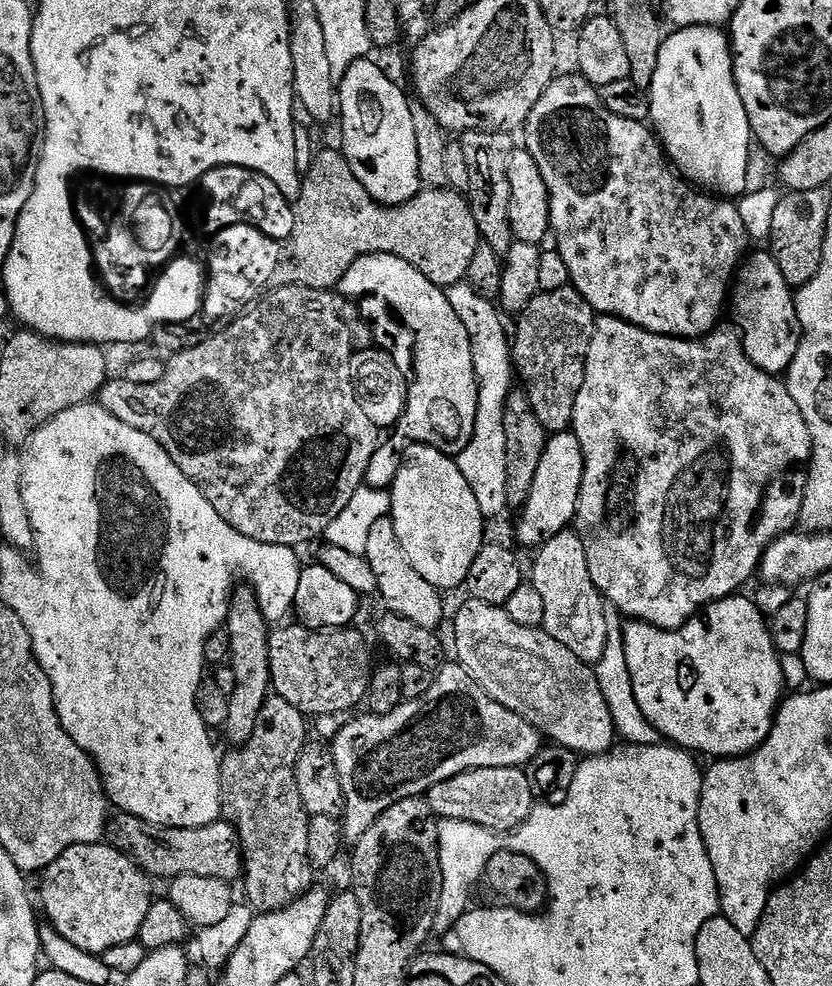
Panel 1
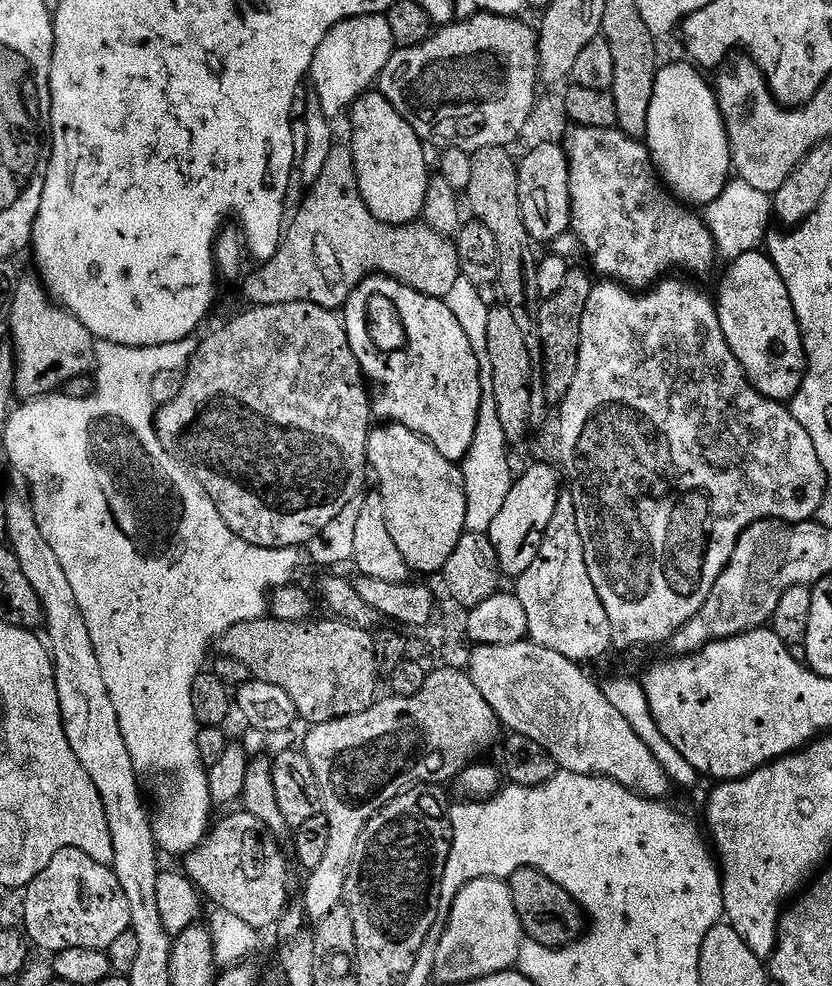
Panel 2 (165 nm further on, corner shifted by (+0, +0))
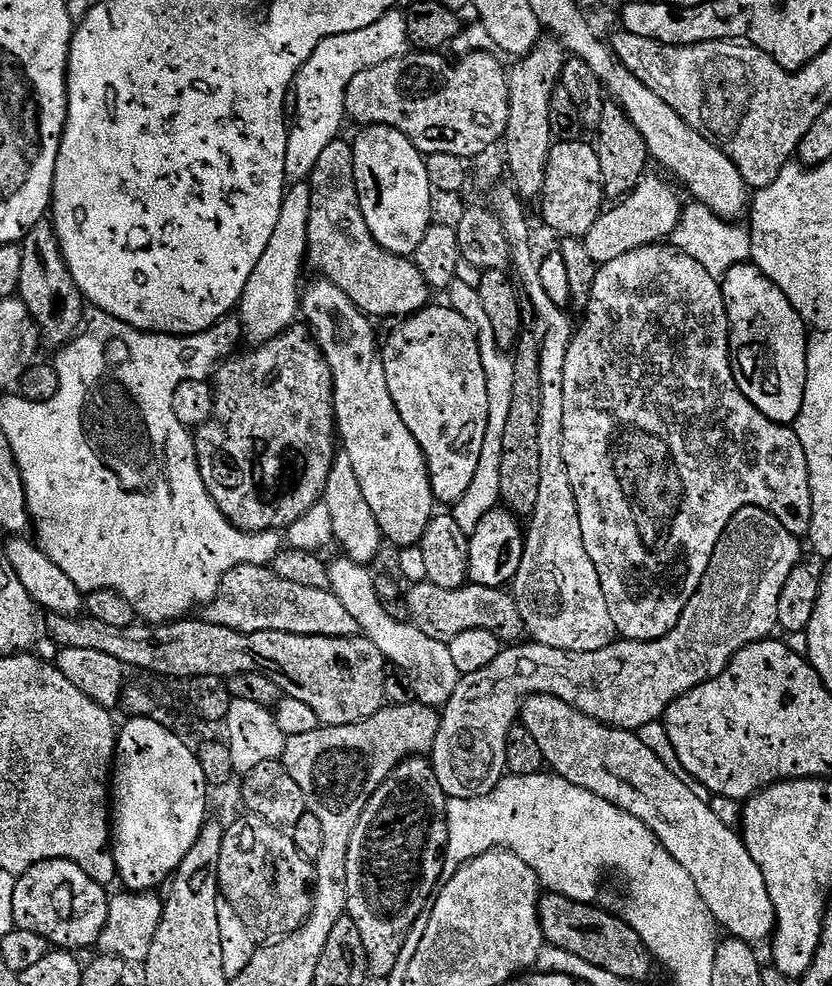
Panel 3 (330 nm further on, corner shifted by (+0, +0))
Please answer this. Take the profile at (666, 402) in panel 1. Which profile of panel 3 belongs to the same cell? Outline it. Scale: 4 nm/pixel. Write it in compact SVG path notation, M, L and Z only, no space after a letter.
M661 242L659 244L647 244L638 250L630 250L630 254L622 254L622 258L614 258L614 262L599 265L594 278L594 290L590 294L590 302L583 316L584 325L581 328L579 325L575 329L572 345L566 354L566 386L564 387L566 411L562 417L562 459L566 462L566 470L570 474L570 486L574 490L574 502L578 506L578 522L582 526L582 542L586 546L586 554L590 554L590 562L594 562L594 570L598 570L598 578L602 582L602 594L606 594L606 606L610 606L610 618L614 618L617 633L626 640L657 640L670 634L670 630L674 630L678 618L682 618L682 610L686 610L686 602L690 602L690 598L694 598L694 590L698 590L698 586L710 566L710 558L714 554L716 544L722 538L730 518L734 518L734 514L738 514L738 510L761 508L774 514L774 518L778 518L778 522L782 522L782 526L786 526L786 530L790 530L790 534L804 538L811 533L814 498L810 490L810 470L806 466L806 450L802 450L802 442L798 442L795 427L779 424L766 418L766 414L762 414L762 410L753 406L746 398L746 394L740 392L738 382L732 373L734 352L728 346L728 315L724 305L724 289L721 281L717 277L711 276L706 270L702 270L702 266L698 266L698 262L694 262L694 258L690 258L667 243Z

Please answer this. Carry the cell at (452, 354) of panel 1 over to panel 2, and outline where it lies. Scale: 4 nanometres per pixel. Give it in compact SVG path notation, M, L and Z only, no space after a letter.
M379 274L369 276L352 291L342 309L344 322L354 322L356 304L372 292L381 292L383 296L396 300L400 312L404 312L408 333L412 335L412 369L408 372L404 388L382 398L384 412L388 415L385 417L429 440L442 458L463 461L474 442L474 430L478 426L482 407L480 360L474 354L474 346L470 346L470 338L466 338L466 330L462 330L458 318L450 314L450 306L441 297L427 296Z

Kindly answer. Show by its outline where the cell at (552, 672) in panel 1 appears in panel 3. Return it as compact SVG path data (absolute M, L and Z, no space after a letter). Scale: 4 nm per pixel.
M529 696L524 701L521 709L519 719L526 726L526 730L530 730L530 734L534 734L534 738L538 742L538 747L542 749L544 755L545 765L555 775L561 776L566 782L570 782L574 786L582 786L582 790L590 790L590 794L598 794L598 798L606 798L606 802L610 802L614 806L618 806L622 810L626 810L626 814L634 814L634 818L638 818L645 826L650 829L654 835L660 839L660 845L667 850L682 866L682 870L686 870L686 874L690 874L694 878L694 886L698 886L698 894L702 898L702 902L706 902L706 906L710 910L712 917L716 919L717 925L721 929L724 928L729 937L738 940L747 940L749 942L757 942L756 940L767 941L771 937L776 927L776 914L774 912L774 902L770 900L770 894L768 893L768 887L766 886L766 878L762 878L762 870L758 870L758 862L754 862L754 858L750 858L750 850L746 850L743 839L735 827L726 825L721 819L715 815L711 809L708 800L698 798L697 794L694 794L692 784L688 780L675 777L659 760L658 755L654 754L639 740L635 731L626 728L611 728L609 724L603 724L598 722L594 718L590 718L586 714L582 714L574 706L570 706L566 702L562 702L558 698L553 696Z

